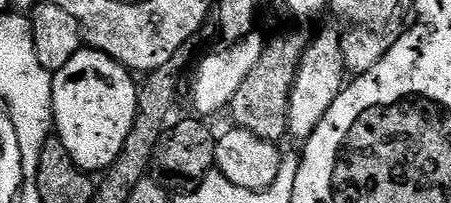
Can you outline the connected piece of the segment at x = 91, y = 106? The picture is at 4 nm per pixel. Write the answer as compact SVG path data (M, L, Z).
M82 50L63 66L63 70L52 73L53 77L53 124L57 132L56 139L67 146L67 154L75 158L75 162L84 172L90 174L104 173L119 158L119 150L123 150L123 142L127 142L127 134L131 134L131 122L135 122L137 113L137 89L134 77L128 68L107 54L96 50Z

